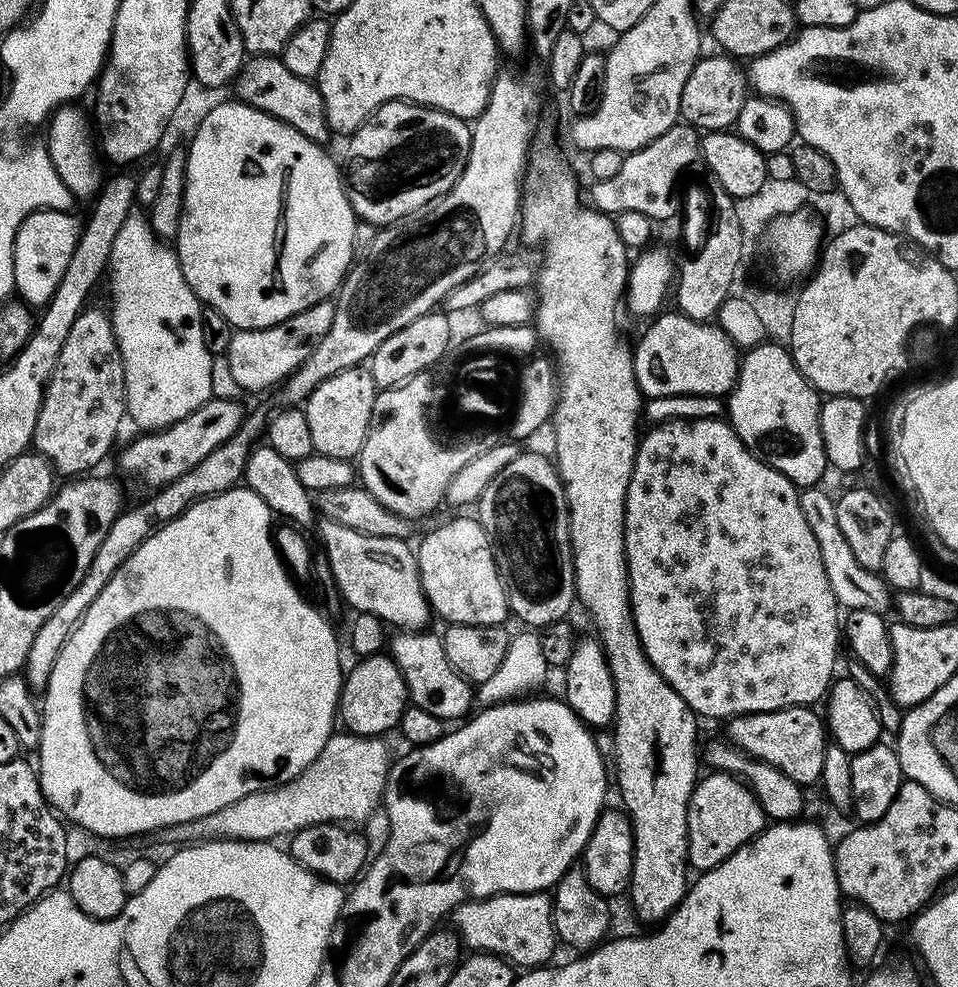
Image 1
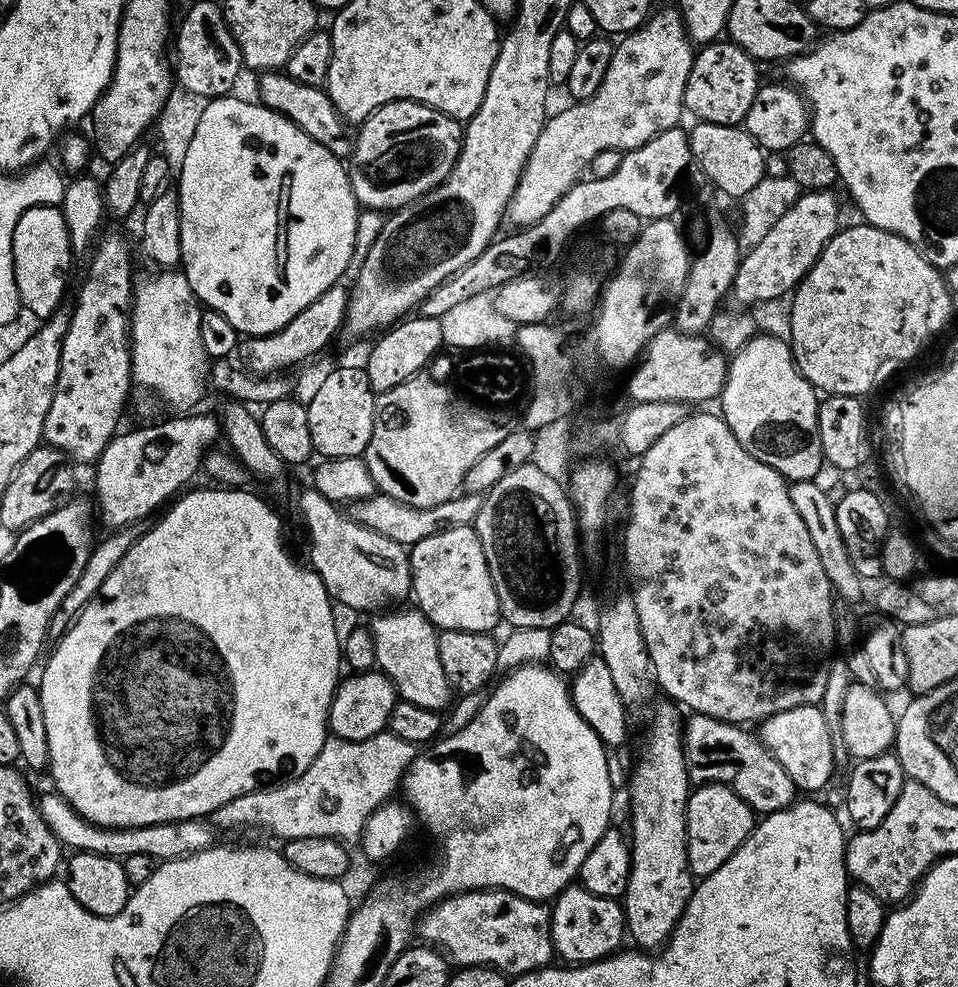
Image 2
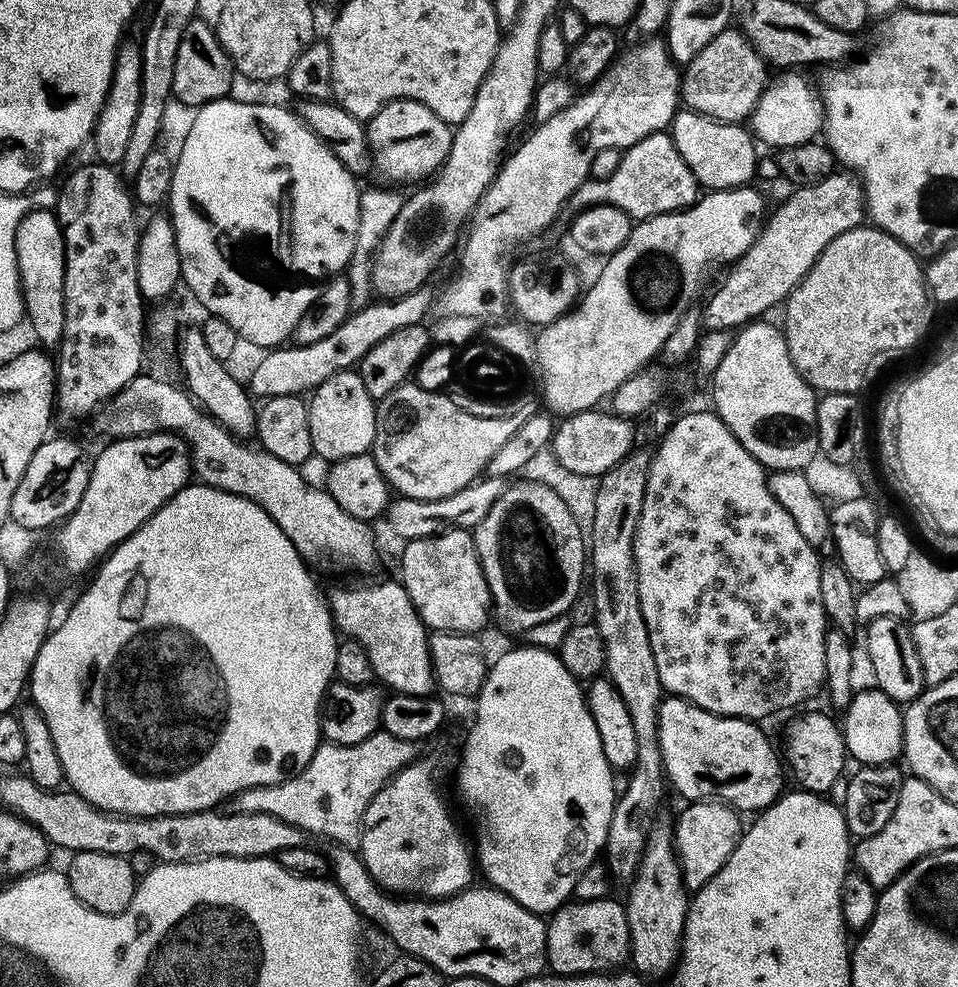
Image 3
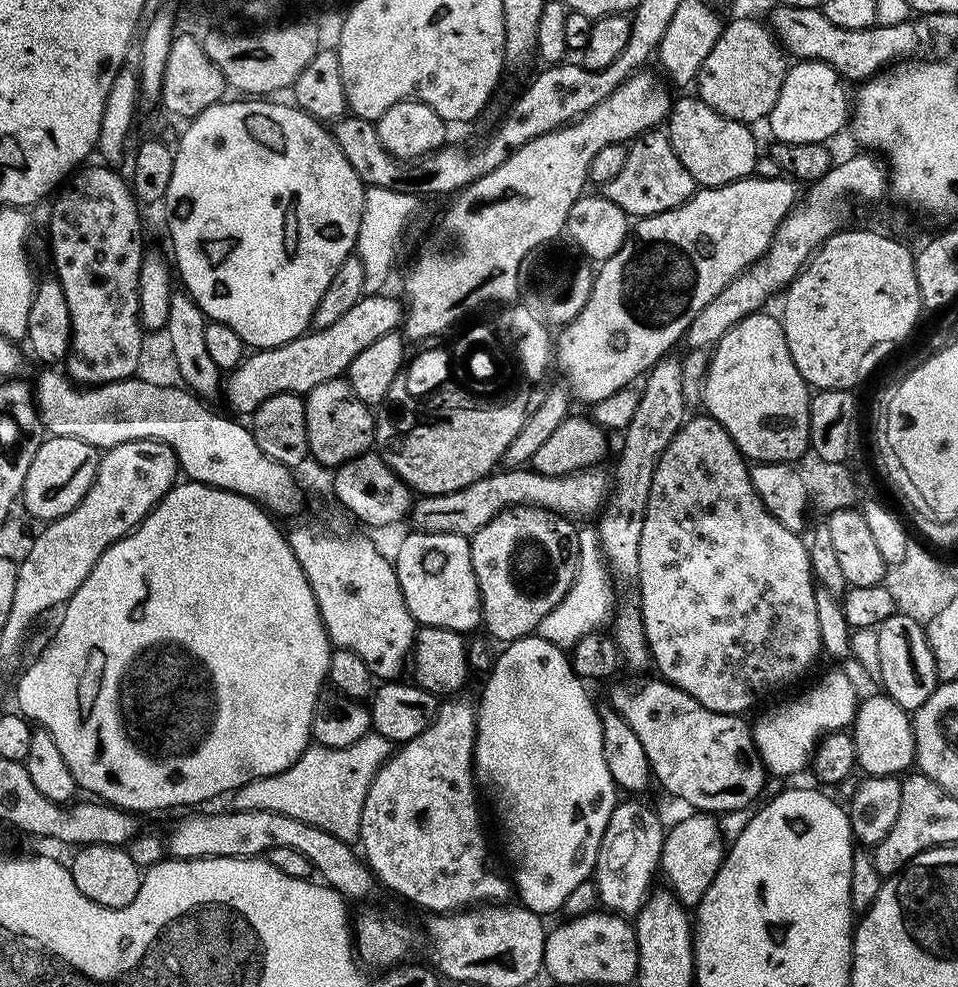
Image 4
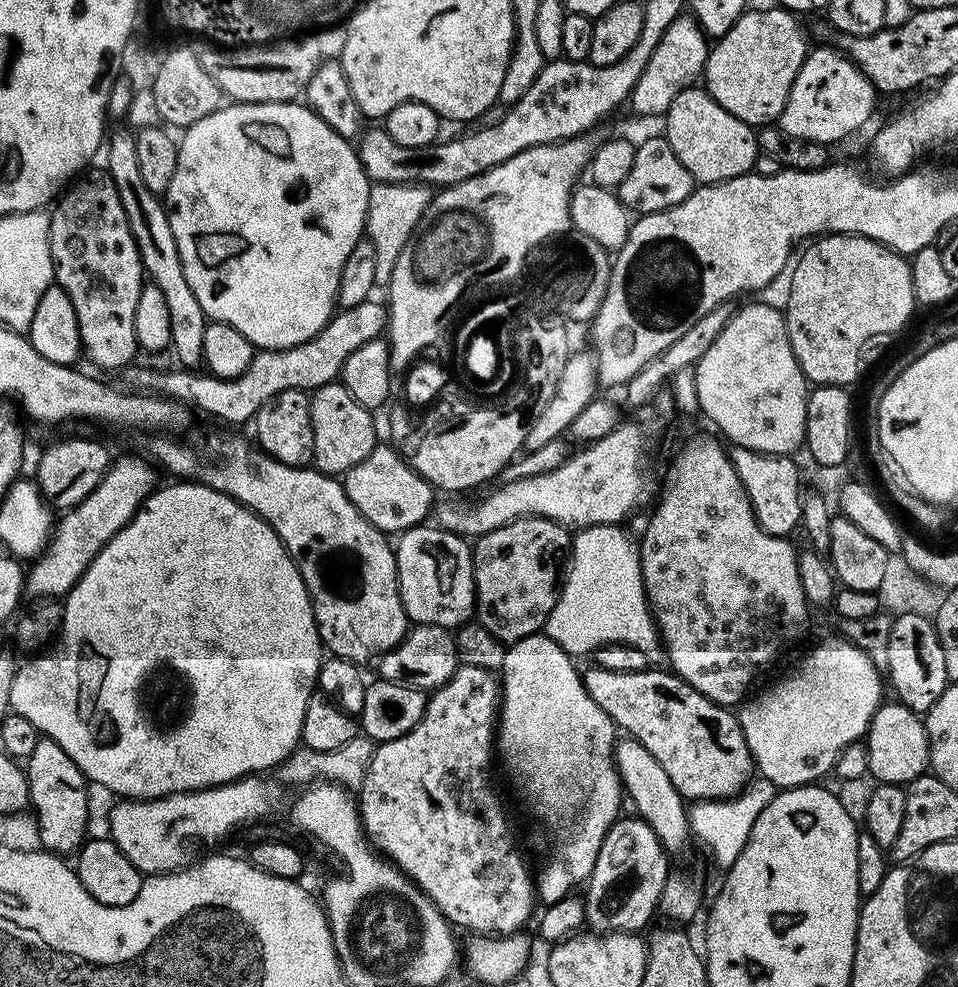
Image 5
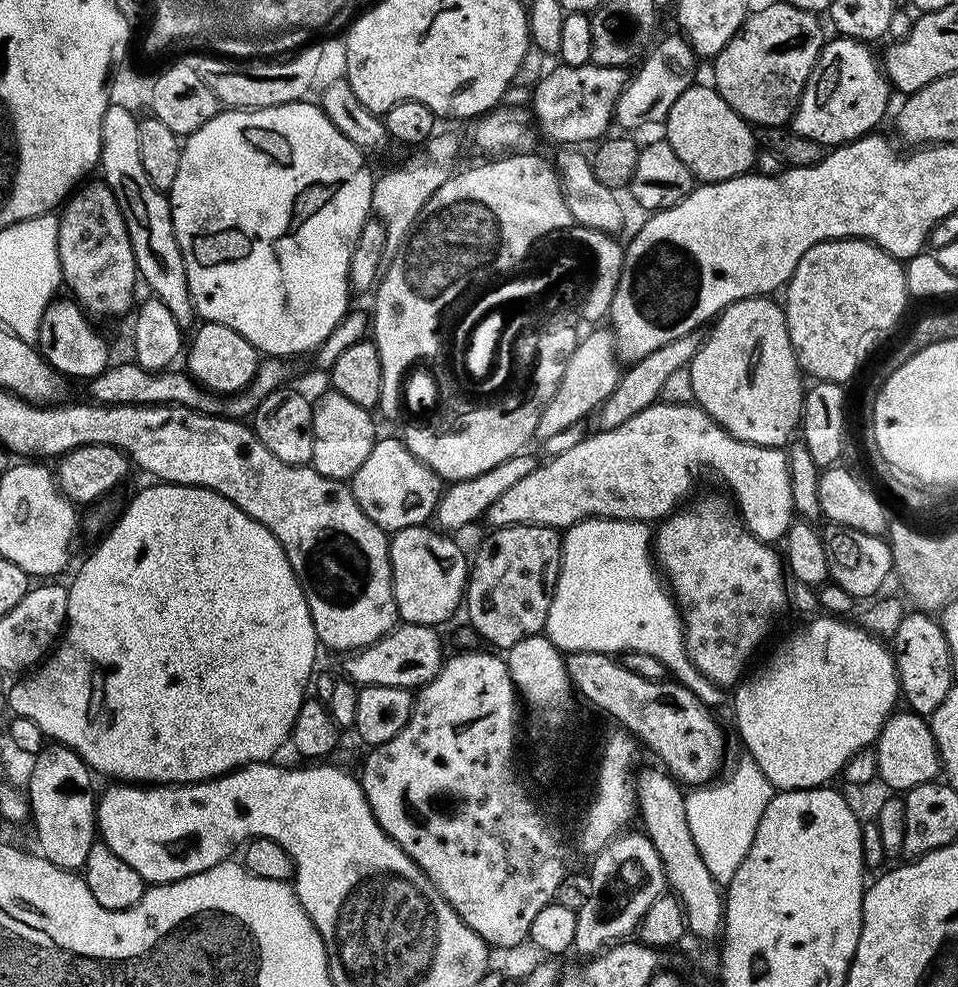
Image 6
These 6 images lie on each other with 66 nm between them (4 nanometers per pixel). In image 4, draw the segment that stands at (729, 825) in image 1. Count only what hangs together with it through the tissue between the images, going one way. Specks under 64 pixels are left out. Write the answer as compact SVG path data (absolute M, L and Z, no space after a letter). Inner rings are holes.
M693 811L692 816L684 816L673 828L667 829L664 845L660 851L659 871L663 883L685 906L699 904L702 894L710 886L714 874L720 869L726 851L726 837L721 821L715 815ZM725 843L725 844L724 844Z

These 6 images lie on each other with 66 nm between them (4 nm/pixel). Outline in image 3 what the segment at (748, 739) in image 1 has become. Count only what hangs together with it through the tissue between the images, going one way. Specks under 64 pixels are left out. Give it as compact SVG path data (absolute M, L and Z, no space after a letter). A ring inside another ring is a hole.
M808 712L805 716L798 717L789 726L788 733L784 736L782 756L791 775L792 772L796 775L796 780L800 783L797 785L803 791L828 794L836 783L838 783L837 785L841 783L842 777L845 775L846 749L841 725L837 721L835 724L824 712Z

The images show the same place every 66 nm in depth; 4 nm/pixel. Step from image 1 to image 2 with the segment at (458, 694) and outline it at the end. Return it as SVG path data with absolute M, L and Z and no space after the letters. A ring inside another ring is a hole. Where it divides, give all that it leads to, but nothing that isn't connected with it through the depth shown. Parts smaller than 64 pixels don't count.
M408 606L384 610L371 617L370 631L374 638L376 668L390 678L400 700L409 700L414 702L414 706L440 712L453 703L454 689L438 658L438 629L420 613L419 608L404 607ZM396 610L397 612L392 612Z

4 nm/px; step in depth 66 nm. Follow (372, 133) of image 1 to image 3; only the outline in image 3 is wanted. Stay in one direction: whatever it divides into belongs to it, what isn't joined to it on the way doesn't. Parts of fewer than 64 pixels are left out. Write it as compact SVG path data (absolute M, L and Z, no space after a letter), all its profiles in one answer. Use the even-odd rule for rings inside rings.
M392 100L367 121L366 127L374 172L384 179L381 181L393 185L404 184L407 180L423 181L424 172L439 173L450 154L453 125L438 118L434 110L417 100Z

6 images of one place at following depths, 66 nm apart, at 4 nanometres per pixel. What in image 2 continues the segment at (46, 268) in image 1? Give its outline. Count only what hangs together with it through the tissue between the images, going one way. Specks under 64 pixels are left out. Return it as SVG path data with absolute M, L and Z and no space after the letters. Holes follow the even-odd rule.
M35 211L20 217L13 232L13 268L21 308L27 308L46 321L61 311L64 291L68 288L68 271L72 268L74 249L68 237L68 227L59 211L48 212L41 224L36 224Z

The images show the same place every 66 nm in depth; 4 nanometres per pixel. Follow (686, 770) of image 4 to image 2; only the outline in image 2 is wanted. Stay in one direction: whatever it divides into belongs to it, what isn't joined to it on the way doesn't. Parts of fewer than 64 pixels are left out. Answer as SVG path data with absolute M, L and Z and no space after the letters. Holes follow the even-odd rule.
M689 715L684 724L684 757L689 781L696 786L725 784L756 814L790 807L798 799L798 789L790 774L786 774L782 762L778 762L778 758L774 758L774 754L770 754L770 750L760 743L759 737L748 732L751 731L739 724L728 724L709 716Z

